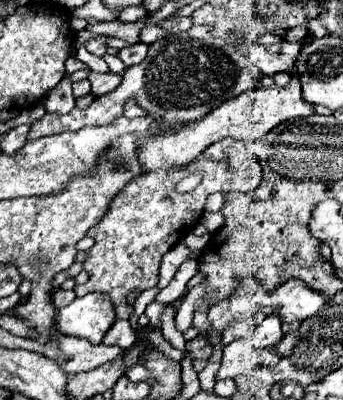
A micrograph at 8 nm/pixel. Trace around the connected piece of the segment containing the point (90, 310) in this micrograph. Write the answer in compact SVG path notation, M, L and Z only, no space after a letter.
M92 292L60 308L56 316L56 328L60 334L86 338L92 344L100 344L114 320L116 312L110 298L100 292Z

